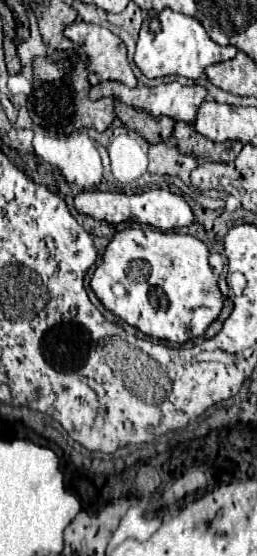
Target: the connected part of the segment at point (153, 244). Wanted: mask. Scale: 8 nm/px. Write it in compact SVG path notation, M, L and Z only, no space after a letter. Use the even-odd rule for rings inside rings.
M127 228L109 242L101 266L91 278L101 304L139 332L183 344L203 336L223 310L223 294L209 266L207 246L189 234Z

